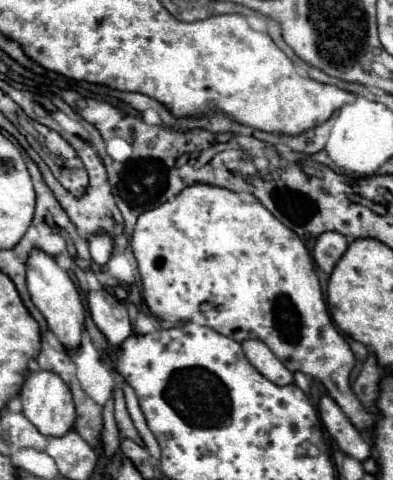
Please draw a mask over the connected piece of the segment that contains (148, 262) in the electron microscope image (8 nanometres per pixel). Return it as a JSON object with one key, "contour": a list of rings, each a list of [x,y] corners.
{"contour":[[[191,185],[187,189],[183,189],[173,201],[169,203],[163,203],[151,211],[145,211],[139,219],[137,219],[137,225],[135,225],[135,231],[133,231],[133,237],[131,237],[131,243],[133,243],[133,255],[139,263],[139,273],[141,273],[141,283],[143,283],[143,301],[145,305],[149,307],[149,311],[157,317],[159,325],[163,329],[171,329],[171,327],[183,327],[187,321],[193,321],[199,317],[199,325],[207,325],[215,331],[219,331],[221,335],[227,335],[231,339],[235,339],[237,343],[243,343],[247,339],[259,339],[263,341],[273,353],[275,357],[291,371],[301,371],[313,379],[317,379],[319,383],[323,383],[327,395],[331,395],[331,399],[335,399],[335,403],[341,407],[341,411],[349,417],[349,421],[359,429],[359,431],[365,431],[365,429],[371,429],[373,425],[373,419],[369,413],[363,411],[359,399],[355,399],[355,393],[351,391],[349,387],[349,373],[353,369],[353,363],[355,363],[355,357],[353,357],[353,351],[351,347],[347,345],[345,337],[335,329],[329,313],[327,313],[327,305],[323,301],[323,295],[321,295],[321,289],[319,289],[319,279],[317,279],[317,273],[313,269],[313,259],[307,251],[307,247],[303,245],[303,241],[295,235],[295,231],[287,229],[283,223],[279,223],[259,201],[253,201],[253,203],[245,203],[241,201],[241,197],[233,191],[227,191],[223,187],[211,187],[211,185]]]}

